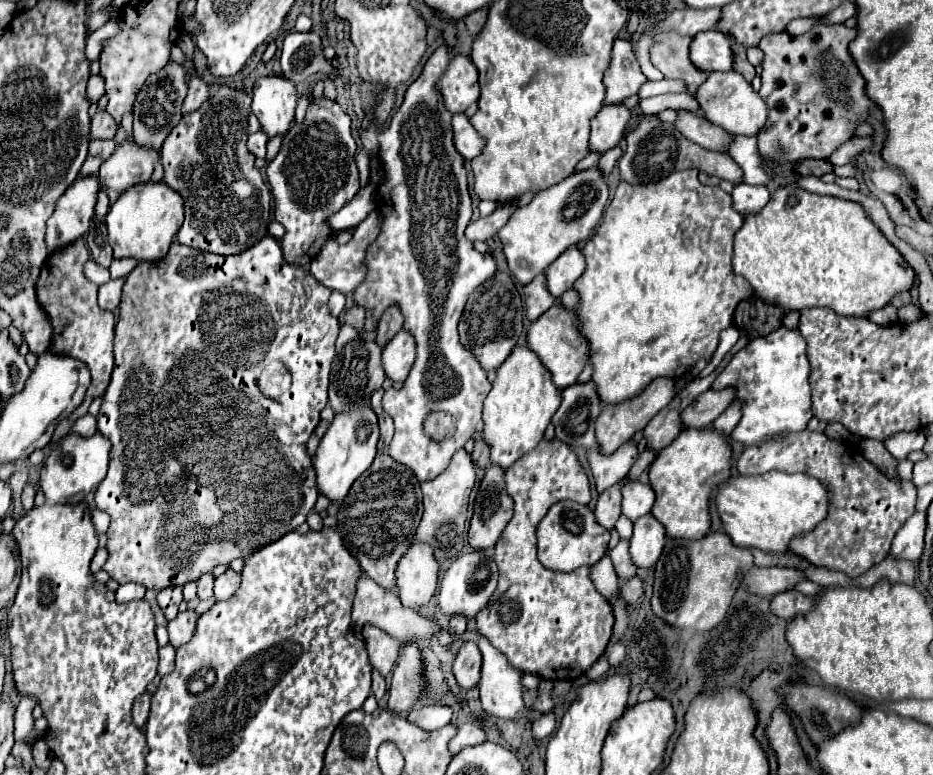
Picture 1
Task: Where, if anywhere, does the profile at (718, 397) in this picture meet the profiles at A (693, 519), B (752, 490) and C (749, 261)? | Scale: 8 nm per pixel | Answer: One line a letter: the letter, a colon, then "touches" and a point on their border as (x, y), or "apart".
A: touches (696, 428)
B: apart
C: apart

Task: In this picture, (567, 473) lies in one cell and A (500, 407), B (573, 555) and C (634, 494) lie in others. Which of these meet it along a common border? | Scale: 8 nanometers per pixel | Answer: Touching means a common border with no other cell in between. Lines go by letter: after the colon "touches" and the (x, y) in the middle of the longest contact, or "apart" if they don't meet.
A: touches (525, 454)
B: touches (536, 538)
C: apart

